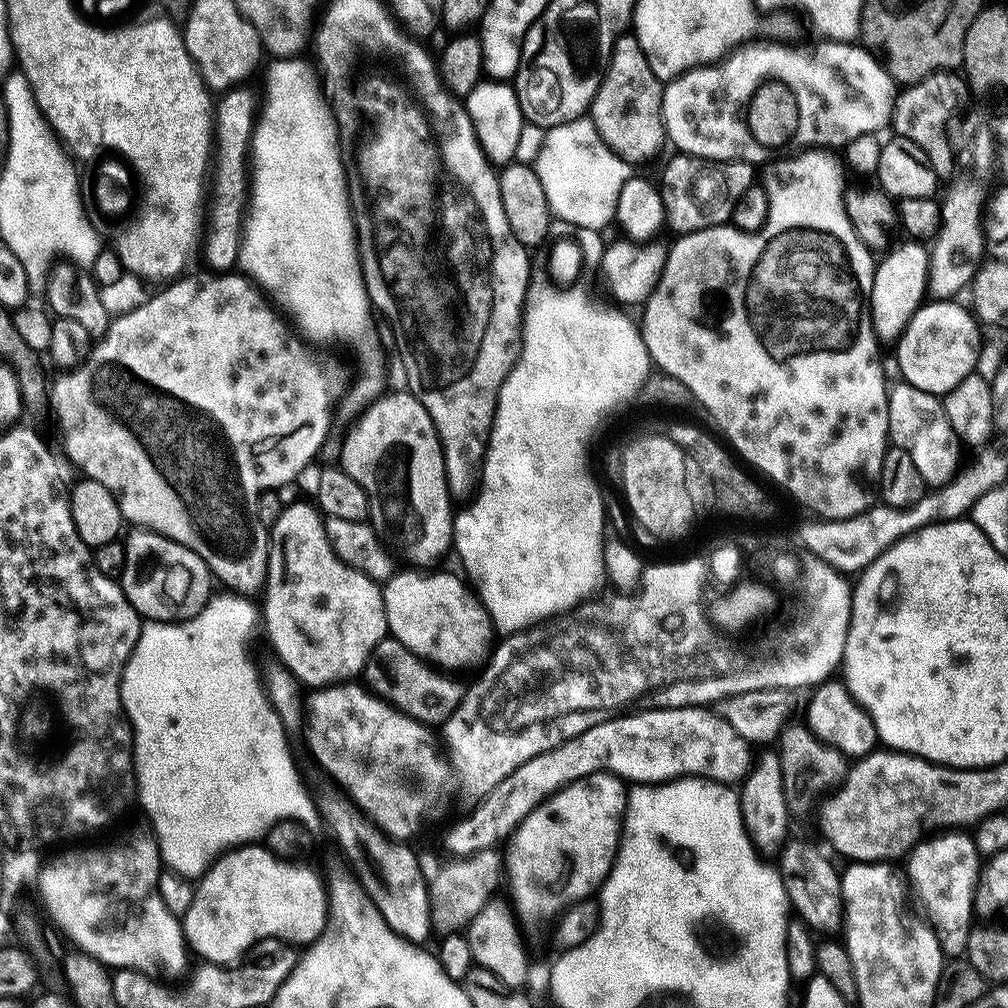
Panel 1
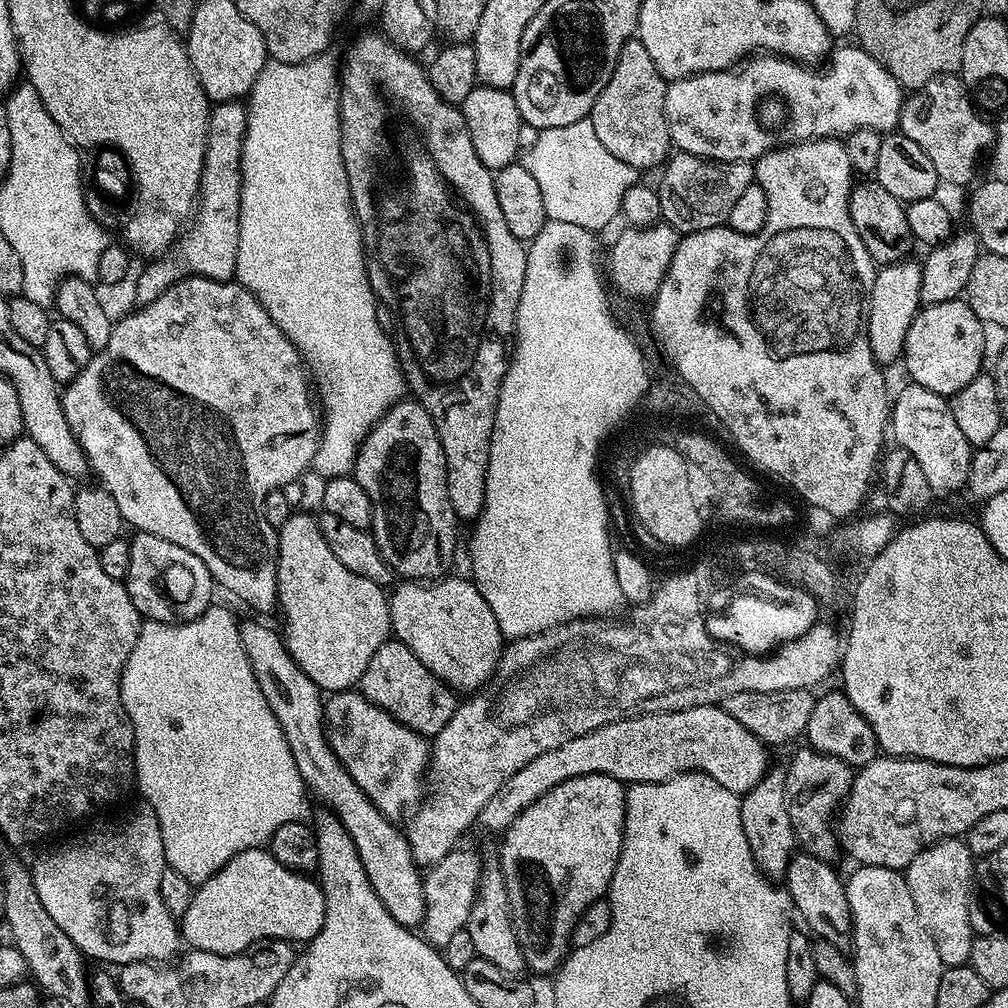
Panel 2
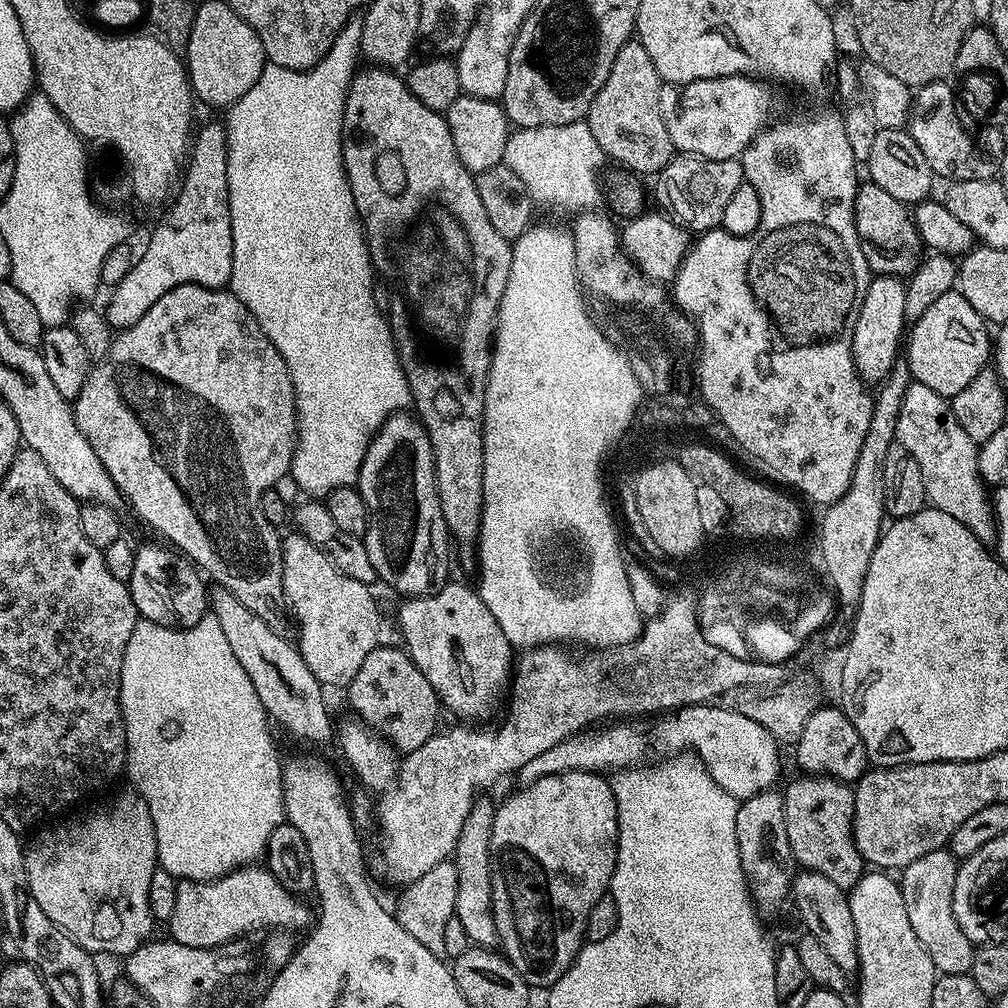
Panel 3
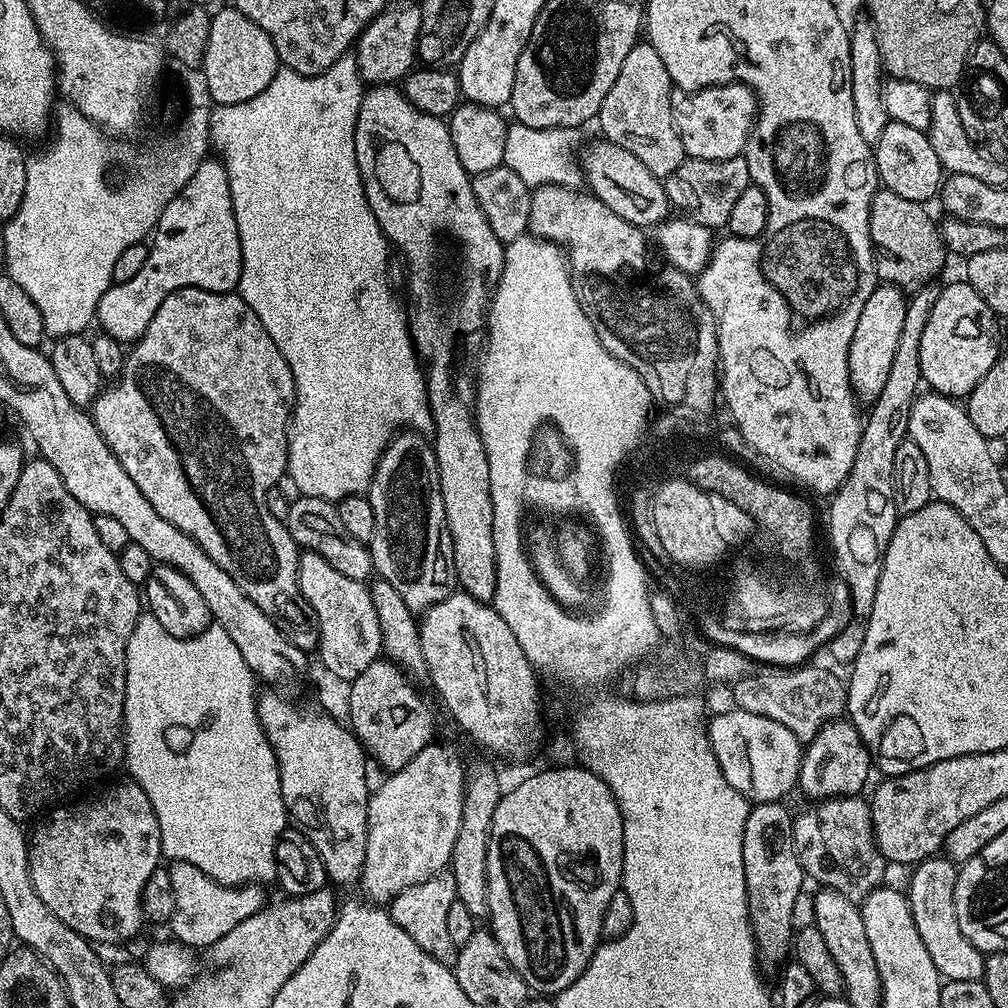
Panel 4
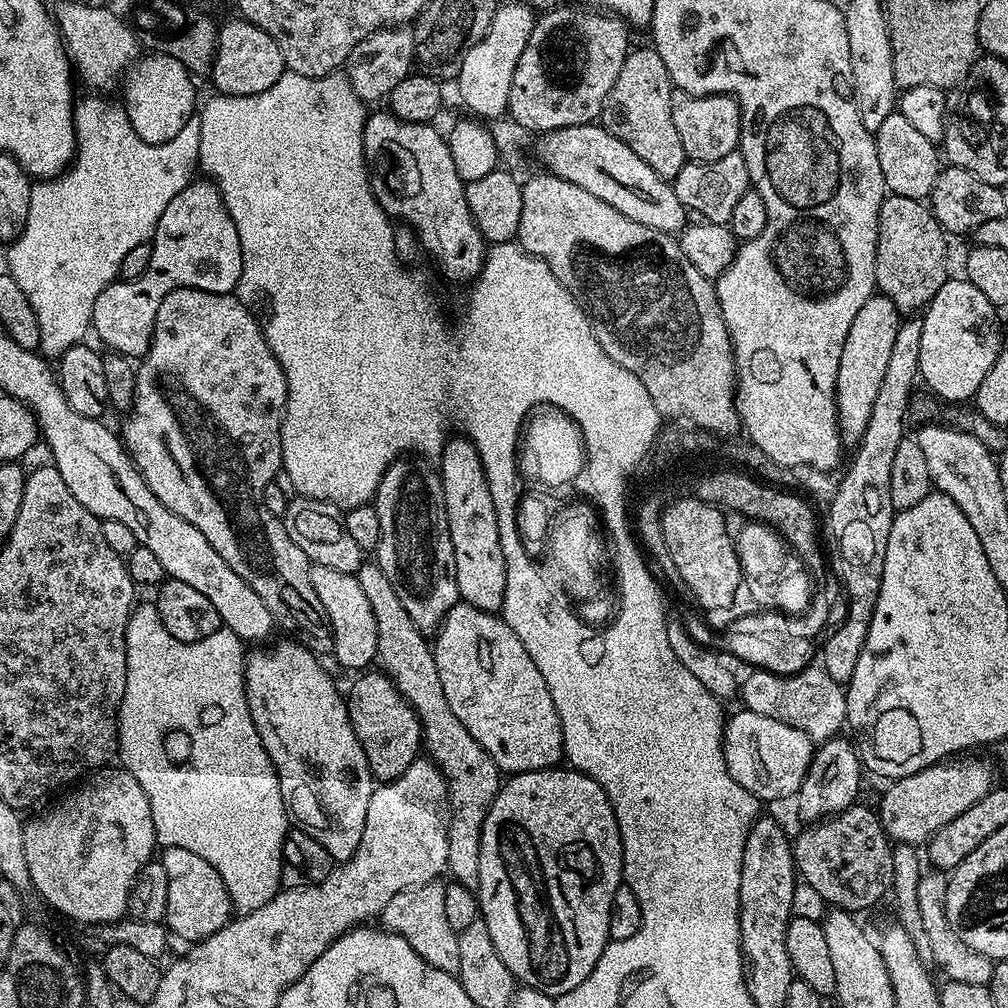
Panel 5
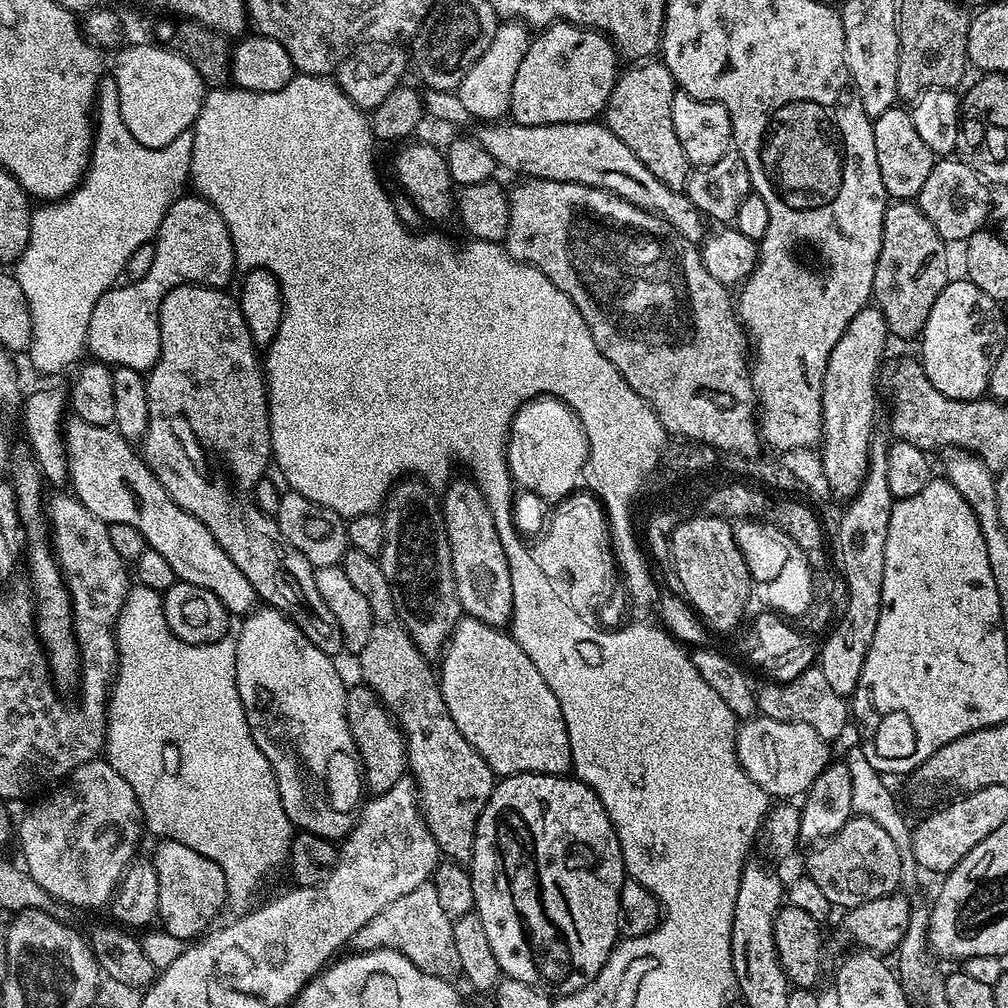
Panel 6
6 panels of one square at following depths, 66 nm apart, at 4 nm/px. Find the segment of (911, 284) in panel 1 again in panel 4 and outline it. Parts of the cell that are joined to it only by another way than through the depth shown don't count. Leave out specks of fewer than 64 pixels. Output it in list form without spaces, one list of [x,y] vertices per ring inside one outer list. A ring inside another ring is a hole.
[[[877,283],[876,289],[866,298],[862,314],[858,314],[858,326],[854,326],[854,338],[850,338],[848,369],[852,393],[861,405],[871,406],[882,394],[886,378],[890,378],[890,365],[894,362],[894,350],[898,350],[898,338],[902,334],[902,321],[908,305],[905,293],[895,284]]]

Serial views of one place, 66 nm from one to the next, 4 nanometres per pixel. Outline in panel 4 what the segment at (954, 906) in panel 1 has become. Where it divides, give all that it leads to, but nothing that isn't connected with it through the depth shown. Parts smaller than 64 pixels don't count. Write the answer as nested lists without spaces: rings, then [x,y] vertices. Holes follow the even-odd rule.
[[[940,854],[921,860],[911,869],[912,881],[906,887],[906,895],[914,926],[918,926],[918,938],[922,938],[922,946],[926,946],[930,962],[934,962],[940,977],[954,982],[974,982],[984,978],[985,953],[978,951],[966,934],[962,934],[955,918],[950,918],[957,871],[957,865]]]

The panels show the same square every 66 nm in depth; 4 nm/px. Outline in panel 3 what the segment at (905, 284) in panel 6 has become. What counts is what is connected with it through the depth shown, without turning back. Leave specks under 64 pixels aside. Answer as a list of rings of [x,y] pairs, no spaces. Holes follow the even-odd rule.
[[[871,182],[859,185],[856,197],[856,230],[860,233],[862,254],[866,254],[866,262],[873,273],[908,278],[919,268],[926,247],[916,229],[913,213],[910,211],[909,205],[898,202],[898,198],[892,197],[891,194],[886,194],[886,190],[882,190],[882,186]]]

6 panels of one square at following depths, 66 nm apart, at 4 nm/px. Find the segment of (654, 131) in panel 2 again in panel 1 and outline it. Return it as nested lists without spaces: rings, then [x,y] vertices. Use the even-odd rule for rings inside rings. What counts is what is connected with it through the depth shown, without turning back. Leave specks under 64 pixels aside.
[[[635,35],[617,36],[596,96],[592,100],[590,119],[606,146],[610,146],[610,150],[618,154],[618,158],[639,166],[643,160],[658,155],[660,147],[665,147],[663,97],[664,84],[656,77],[654,70],[650,70],[650,64],[646,62],[644,51],[640,49]]]

